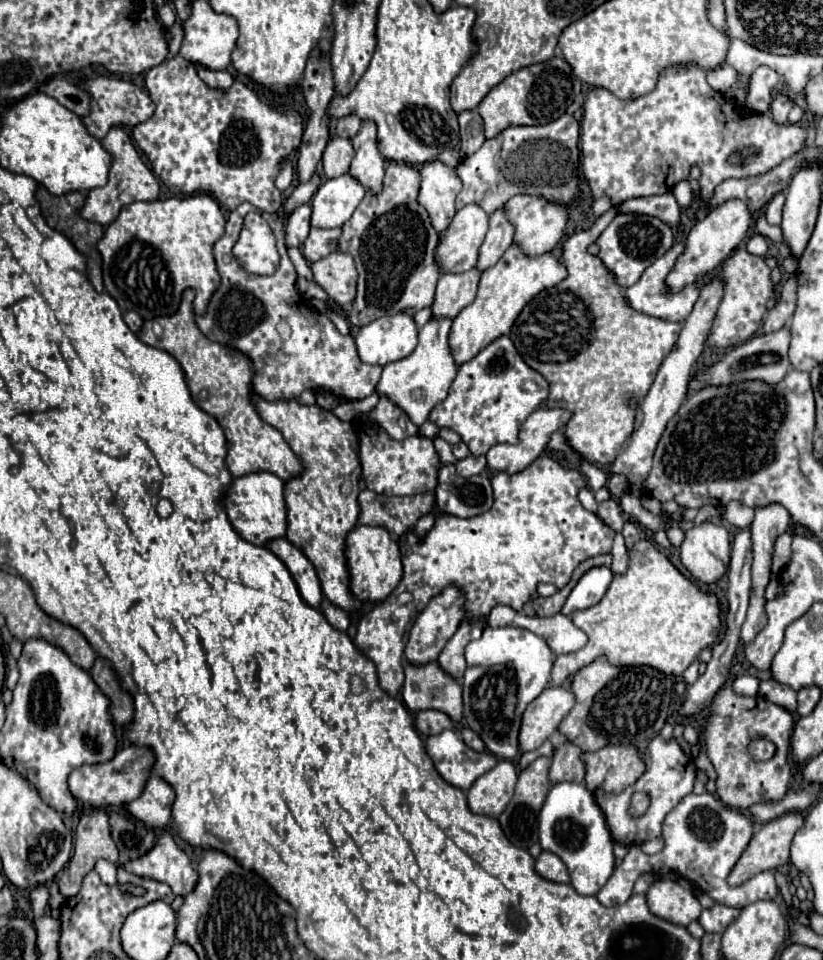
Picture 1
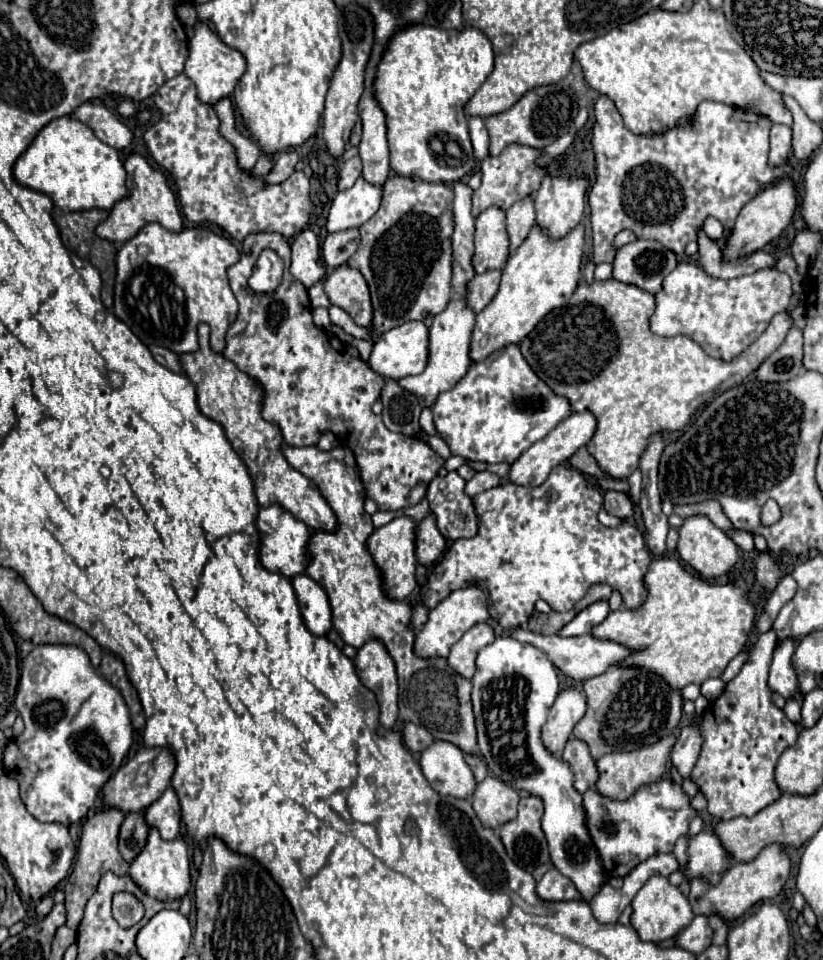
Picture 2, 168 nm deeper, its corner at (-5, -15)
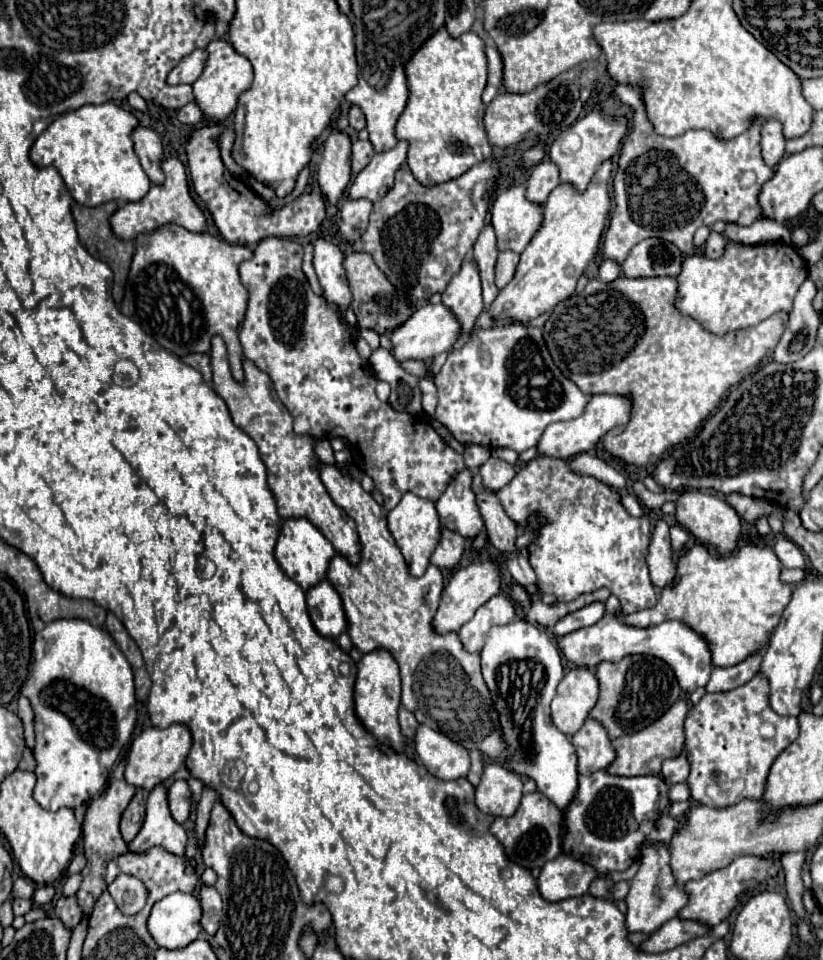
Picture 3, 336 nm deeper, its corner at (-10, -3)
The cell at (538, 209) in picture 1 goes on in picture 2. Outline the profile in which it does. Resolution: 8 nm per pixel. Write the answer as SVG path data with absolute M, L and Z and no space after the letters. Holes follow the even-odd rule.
M565 174L545 176L541 188L533 196L535 202L535 222L551 240L567 236L583 216L583 198L587 182L579 176L567 178Z

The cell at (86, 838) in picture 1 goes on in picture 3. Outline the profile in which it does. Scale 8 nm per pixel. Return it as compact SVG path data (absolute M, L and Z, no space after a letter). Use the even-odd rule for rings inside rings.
M126 758L120 760L120 764L114 768L114 772L110 774L110 780L108 780L108 786L102 794L94 796L92 802L88 804L88 810L86 810L86 816L84 816L84 824L82 824L82 840L84 840L84 852L86 852L86 858L88 858L88 864L86 868L82 870L84 874L84 882L80 886L80 890L76 892L76 898L82 906L82 912L84 916L90 916L92 914L92 908L94 908L94 902L98 900L100 892L106 890L106 882L104 882L104 876L106 876L106 864L108 860L128 852L128 846L126 842L122 840L120 836L120 816L124 812L124 808L128 806L128 802L132 800L136 788L132 784L128 784L124 780L124 764L126 764Z

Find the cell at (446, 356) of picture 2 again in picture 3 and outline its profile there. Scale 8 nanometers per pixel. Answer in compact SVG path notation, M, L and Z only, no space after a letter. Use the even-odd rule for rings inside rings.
M468 256L456 276L448 282L442 302L450 306L456 318L462 322L462 332L470 332L478 314L484 310L482 306L482 286L480 286L480 270L476 268L476 260Z

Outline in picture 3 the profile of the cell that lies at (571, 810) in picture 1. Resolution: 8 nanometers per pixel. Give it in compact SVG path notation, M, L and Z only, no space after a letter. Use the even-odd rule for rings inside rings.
M514 620L510 624L504 626L496 626L488 632L488 640L482 648L482 676L492 692L492 700L494 706L500 714L500 724L504 730L504 740L508 744L508 762L510 768L516 774L526 774L528 778L536 780L538 790L542 794L546 794L560 810L564 810L576 788L578 788L578 758L576 758L576 750L570 744L570 740L552 724L552 716L550 716L550 702L556 694L556 686L564 676L564 668L562 668L562 658L560 658L560 650L556 646L556 642L542 632L540 628L532 626L526 620Z

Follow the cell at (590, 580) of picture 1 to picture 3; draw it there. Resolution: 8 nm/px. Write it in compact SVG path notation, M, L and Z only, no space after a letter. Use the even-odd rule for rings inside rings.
M592 602L568 616L564 616L556 626L554 626L554 636L556 638L562 638L570 632L576 632L580 628L586 628L586 626L592 626L596 624L600 618L604 616L604 604L602 602Z

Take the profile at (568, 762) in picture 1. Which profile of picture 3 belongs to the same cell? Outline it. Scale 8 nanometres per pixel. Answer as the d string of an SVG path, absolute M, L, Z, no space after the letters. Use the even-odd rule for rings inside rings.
M588 718L574 734L572 744L578 756L578 772L582 776L590 776L592 772L608 768L616 758L616 750L608 738L608 732L598 720L592 718Z

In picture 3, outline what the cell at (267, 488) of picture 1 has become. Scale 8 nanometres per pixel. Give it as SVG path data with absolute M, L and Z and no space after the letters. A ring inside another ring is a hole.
M306 518L284 520L276 544L278 544L276 548L278 564L304 592L326 580L326 570L330 566L330 560L336 556L336 550L330 546L324 534L318 528L314 528L314 524L310 524Z

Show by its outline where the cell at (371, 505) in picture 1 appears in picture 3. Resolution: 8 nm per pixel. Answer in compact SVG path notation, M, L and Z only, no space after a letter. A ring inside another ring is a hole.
M444 528L442 530L442 540L436 546L430 562L438 568L452 568L462 560L464 550L466 550L466 540L460 534Z

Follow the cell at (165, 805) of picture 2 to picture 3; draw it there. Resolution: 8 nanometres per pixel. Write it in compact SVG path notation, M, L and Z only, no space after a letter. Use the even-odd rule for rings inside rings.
M176 780L170 790L168 790L168 802L170 802L170 812L178 824L184 824L190 816L190 806L192 806L192 792L188 788L186 780Z

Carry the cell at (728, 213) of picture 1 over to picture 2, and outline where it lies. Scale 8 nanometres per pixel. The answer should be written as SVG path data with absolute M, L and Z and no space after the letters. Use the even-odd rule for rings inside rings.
M783 178L775 182L773 186L765 188L761 194L757 194L753 200L749 200L743 210L739 212L735 226L731 228L729 236L725 238L725 248L723 248L723 260L743 260L745 256L765 248L771 240L779 238L779 234L787 228L791 222L791 216L797 208L795 202L795 184L789 178Z

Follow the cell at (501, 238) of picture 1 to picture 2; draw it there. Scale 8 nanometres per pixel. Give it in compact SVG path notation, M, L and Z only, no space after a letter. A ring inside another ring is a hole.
M531 196L515 202L507 210L505 226L507 226L507 236L511 240L511 252L509 254L517 252L519 244L523 244L523 240L527 238L527 232L533 228L533 222L535 222L535 208L533 208Z

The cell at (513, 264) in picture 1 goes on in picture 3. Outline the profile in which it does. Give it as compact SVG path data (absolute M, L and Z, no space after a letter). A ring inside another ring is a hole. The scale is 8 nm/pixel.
M606 160L592 176L588 188L578 192L574 184L556 186L544 208L544 222L538 234L530 240L522 252L514 280L500 290L494 300L490 314L494 318L510 316L516 322L528 322L544 312L550 312L558 302L572 296L578 278L584 274L588 262L596 256L602 232L610 214L610 194L608 184L614 170L614 162Z

